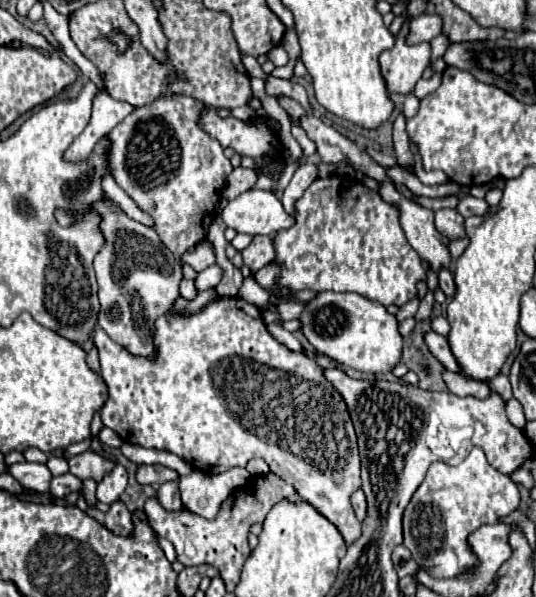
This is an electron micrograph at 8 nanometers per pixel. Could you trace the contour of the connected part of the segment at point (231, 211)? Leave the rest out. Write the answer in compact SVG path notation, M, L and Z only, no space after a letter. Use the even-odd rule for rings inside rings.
M248 189L232 199L220 211L220 219L238 233L248 235L272 235L294 223L294 217L284 211L280 199L262 189Z

